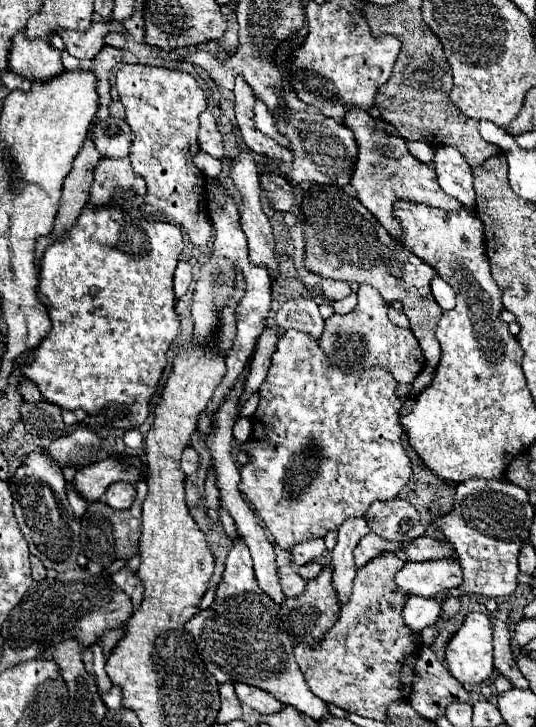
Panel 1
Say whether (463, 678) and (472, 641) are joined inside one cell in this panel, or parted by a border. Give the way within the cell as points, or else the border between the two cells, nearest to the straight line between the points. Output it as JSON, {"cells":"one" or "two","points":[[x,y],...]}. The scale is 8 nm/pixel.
{"cells":"one","points":[[466,675]]}

